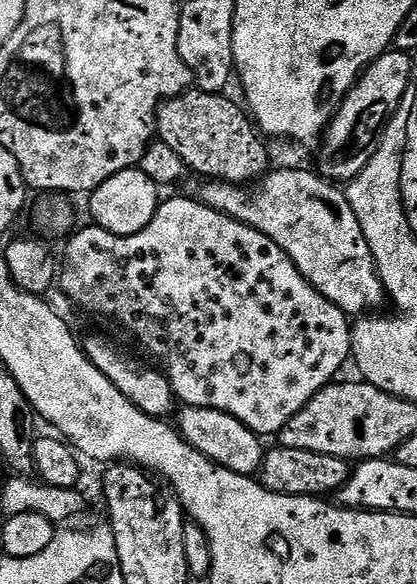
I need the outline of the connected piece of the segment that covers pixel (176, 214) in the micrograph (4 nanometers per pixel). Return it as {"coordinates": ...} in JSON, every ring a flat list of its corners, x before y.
{"coordinates":[[174,197,171,201,163,200,158,206,156,215,144,231,136,235,121,237,112,235,104,231,96,224,91,224,90,229,79,228,77,232,69,238,70,242,66,245,66,262,60,265,60,289,67,293,76,304,82,309,87,309,90,313,99,313,102,317,111,317,112,320,118,321,122,313,130,317,134,325,142,334,139,335,138,341,159,361,161,372,166,374,174,389,174,396,183,406,195,405,205,409,215,409,224,411,240,423,247,425,253,433,267,435,266,433,281,434,282,429,286,426,298,412,312,400,325,385,331,384,334,377,342,368,345,367,346,361,352,357,352,321,336,303,324,299,320,291,316,291,300,275,300,271,288,259,288,255,272,239,268,239,260,231,256,231,251,225,245,225,239,221,234,221,222,213,217,213,215,209,209,209,197,199,189,201,186,197]]}

